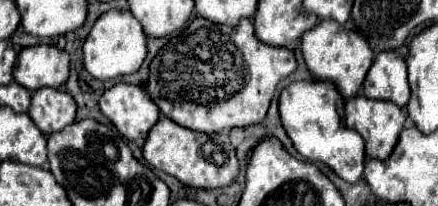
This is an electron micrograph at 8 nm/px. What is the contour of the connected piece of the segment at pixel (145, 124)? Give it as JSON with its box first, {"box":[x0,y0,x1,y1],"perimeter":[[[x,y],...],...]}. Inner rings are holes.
{"box":[100,83,160,141],"perimeter":[[[116,83],[100,97],[100,109],[114,127],[130,141],[146,141],[148,131],[158,121],[160,111],[138,85]]]}

